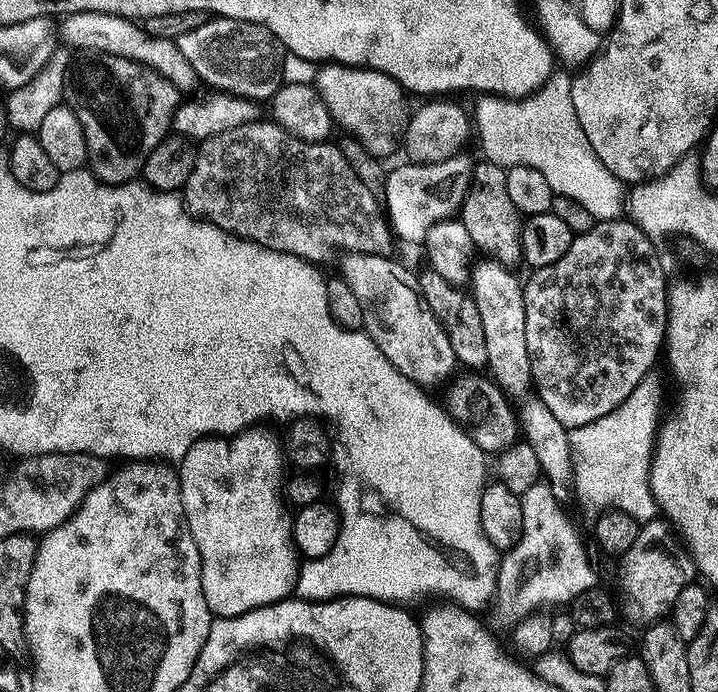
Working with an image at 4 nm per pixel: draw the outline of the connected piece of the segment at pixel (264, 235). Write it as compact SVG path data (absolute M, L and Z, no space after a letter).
M268 118L252 120L246 125L236 126L228 132L214 134L205 139L199 145L194 170L190 170L190 178L184 183L182 199L193 216L207 220L210 224L217 224L226 233L240 236L243 240L252 240L255 244L261 244L270 250L300 256L304 260L320 262L324 256L324 248L341 248L341 253L344 254L359 250L371 256L391 257L393 255L392 240L394 241L394 233L385 213L382 211L381 201L374 194L370 194L370 190L366 190L366 186L362 186L358 174L354 174L354 170L350 170L350 162L346 162L346 158L340 153L339 147L332 142L307 144L304 140L294 138L286 130L282 130L282 126L278 126Z

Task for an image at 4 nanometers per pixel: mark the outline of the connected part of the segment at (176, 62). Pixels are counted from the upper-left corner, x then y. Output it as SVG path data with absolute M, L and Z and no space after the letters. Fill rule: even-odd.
M72 12L59 21L58 36L72 50L84 48L80 50L88 54L105 52L145 64L147 68L162 74L162 78L169 80L181 94L194 91L196 84L198 85L194 66L190 66L190 62L182 58L182 50L178 50L175 39L152 36L135 20L127 20L105 12Z

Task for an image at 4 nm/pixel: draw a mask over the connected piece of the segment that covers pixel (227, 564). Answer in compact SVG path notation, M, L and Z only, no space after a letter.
M253 426L235 436L203 436L178 462L178 475L180 478L180 493L182 494L182 506L184 516L188 519L188 529L198 546L200 555L200 577L202 578L202 594L206 598L206 606L212 611L213 617L241 616L255 608L264 608L267 604L276 604L279 600L289 599L293 595L296 578L298 575L298 553L292 538L293 517L288 516L289 505L286 503L286 475L284 476L284 464L286 465L286 452L282 447L282 440L272 432L267 432L264 426Z

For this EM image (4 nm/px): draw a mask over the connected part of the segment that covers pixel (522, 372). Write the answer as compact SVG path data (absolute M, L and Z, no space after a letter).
M484 258L481 261L481 264L479 261L475 265L470 277L470 295L478 306L478 318L482 318L482 331L486 334L487 371L490 373L491 379L495 380L499 388L506 393L509 400L516 403L516 418L519 431L522 433L523 443L528 444L530 450L534 450L534 454L538 457L538 466L543 479L551 484L553 489L562 492L562 489L567 489L572 483L572 451L568 437L569 429L564 428L562 422L558 422L558 418L554 418L554 414L550 414L550 410L546 410L546 402L542 402L539 396L533 394L530 354L526 354L524 285L521 277L518 278L512 273L515 271L499 264L497 260Z

